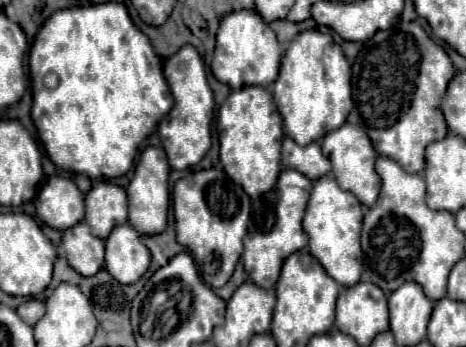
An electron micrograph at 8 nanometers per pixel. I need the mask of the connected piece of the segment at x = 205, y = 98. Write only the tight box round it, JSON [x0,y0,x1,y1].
[159,46,213,170]

